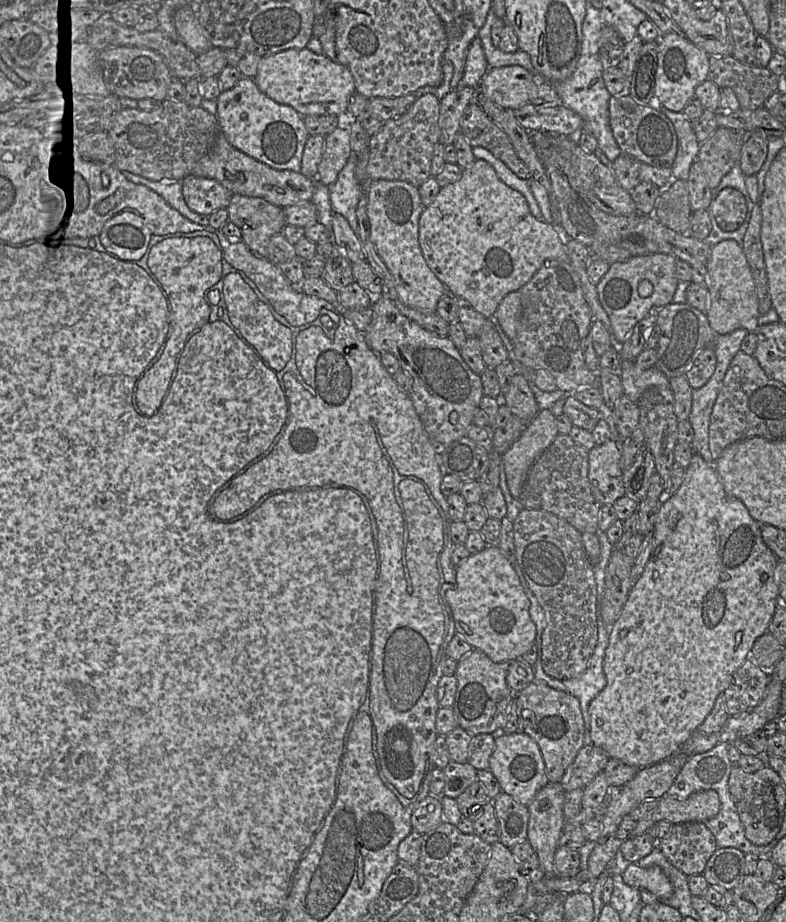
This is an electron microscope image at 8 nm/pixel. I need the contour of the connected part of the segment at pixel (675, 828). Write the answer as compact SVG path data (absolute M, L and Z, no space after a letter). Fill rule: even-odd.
M701 822L673 824L657 846L686 876L700 875L717 849L716 839Z

